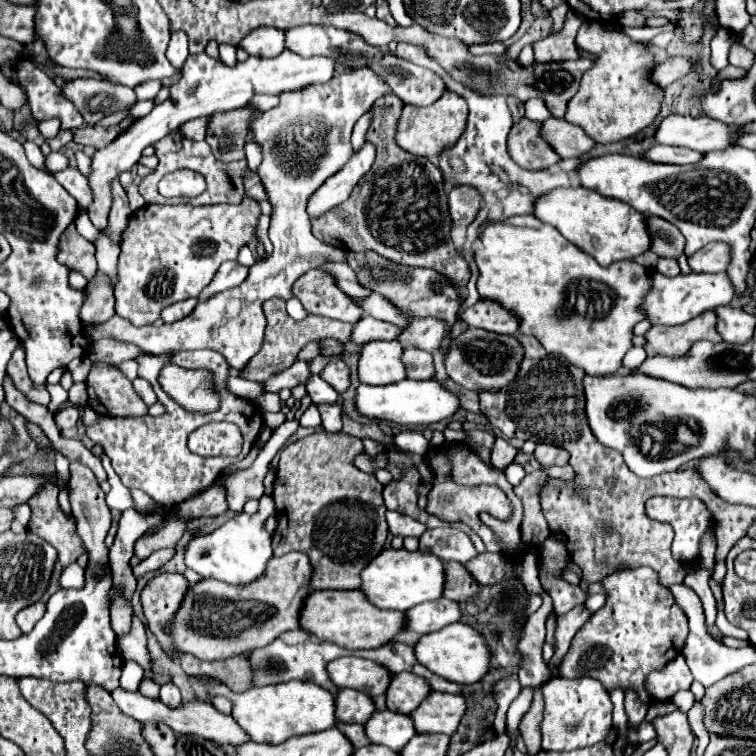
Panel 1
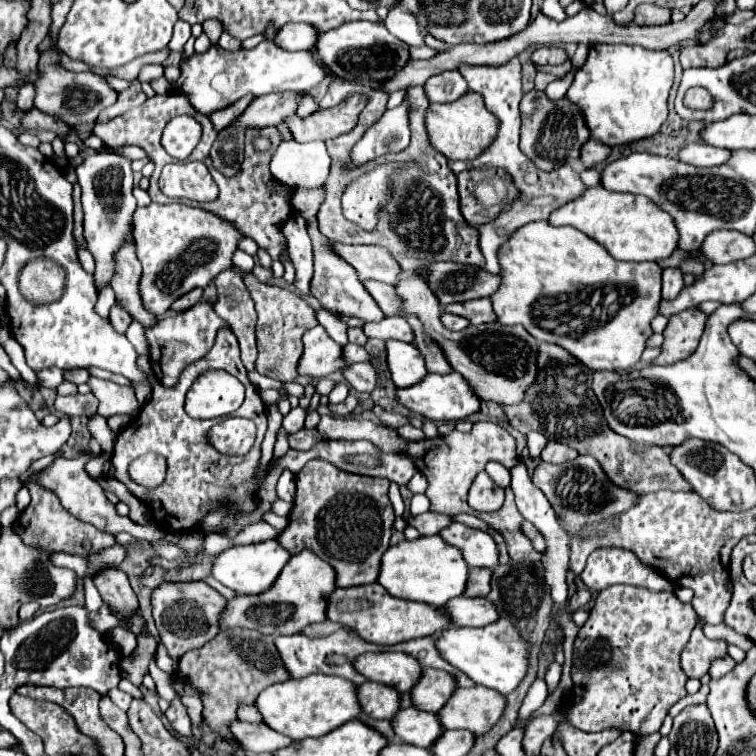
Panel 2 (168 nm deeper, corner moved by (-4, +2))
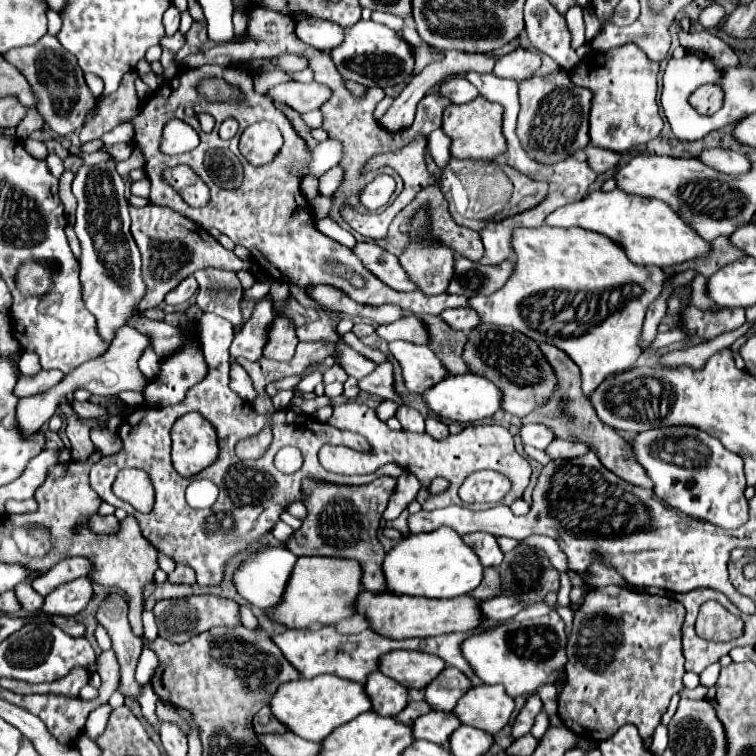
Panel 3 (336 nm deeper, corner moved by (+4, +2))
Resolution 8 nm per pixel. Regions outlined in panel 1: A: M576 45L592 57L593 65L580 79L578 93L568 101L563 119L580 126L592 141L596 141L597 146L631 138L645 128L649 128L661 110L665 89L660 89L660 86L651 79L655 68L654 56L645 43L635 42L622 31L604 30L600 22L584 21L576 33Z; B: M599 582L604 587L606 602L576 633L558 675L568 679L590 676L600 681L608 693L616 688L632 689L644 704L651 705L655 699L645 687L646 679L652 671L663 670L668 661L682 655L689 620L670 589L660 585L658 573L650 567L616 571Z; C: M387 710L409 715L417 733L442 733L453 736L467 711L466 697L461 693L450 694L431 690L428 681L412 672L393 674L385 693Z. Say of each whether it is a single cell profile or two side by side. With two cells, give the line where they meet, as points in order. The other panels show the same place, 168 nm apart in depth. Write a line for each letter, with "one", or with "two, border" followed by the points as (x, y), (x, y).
A: one
B: one
C: two, border (433, 691), (420, 703), (409, 715)

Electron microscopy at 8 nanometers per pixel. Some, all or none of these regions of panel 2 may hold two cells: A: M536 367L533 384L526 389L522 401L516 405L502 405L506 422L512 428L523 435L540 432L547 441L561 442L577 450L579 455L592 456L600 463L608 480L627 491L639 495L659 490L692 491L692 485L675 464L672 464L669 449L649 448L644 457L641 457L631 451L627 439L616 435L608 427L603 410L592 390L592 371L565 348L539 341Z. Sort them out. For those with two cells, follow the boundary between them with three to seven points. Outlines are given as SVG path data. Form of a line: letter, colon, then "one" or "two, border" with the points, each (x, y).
A: one

